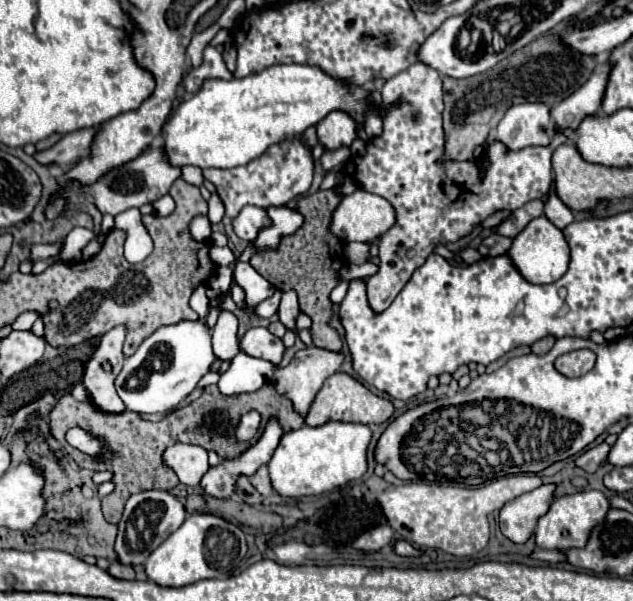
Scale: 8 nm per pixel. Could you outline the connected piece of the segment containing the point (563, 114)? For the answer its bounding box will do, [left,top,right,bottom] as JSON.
[552,61,610,127]

